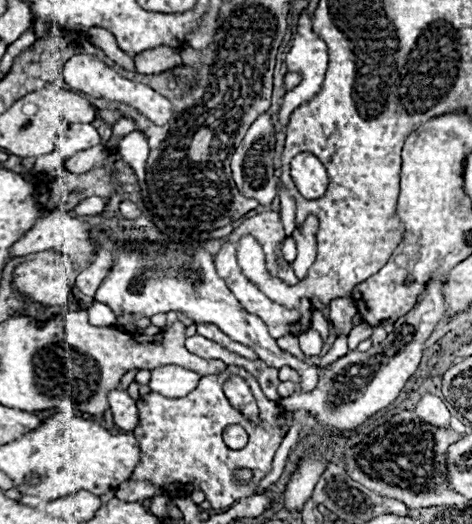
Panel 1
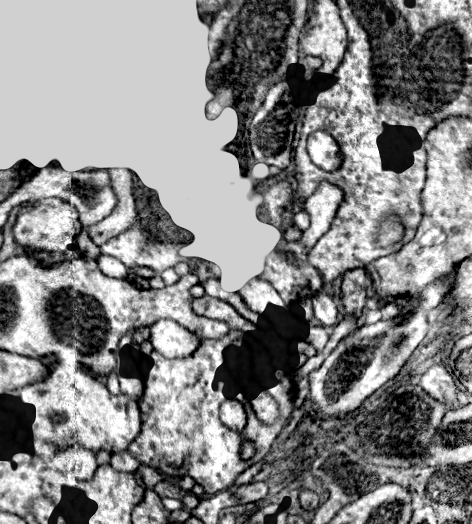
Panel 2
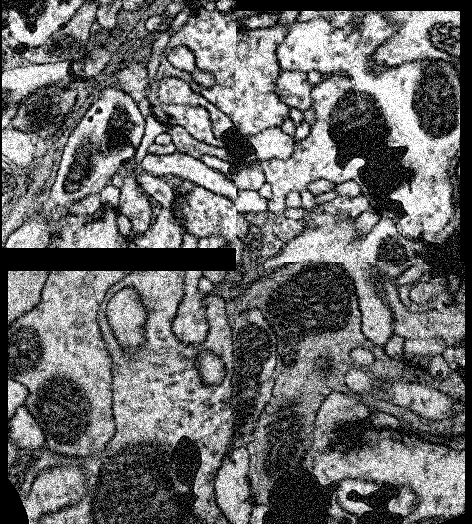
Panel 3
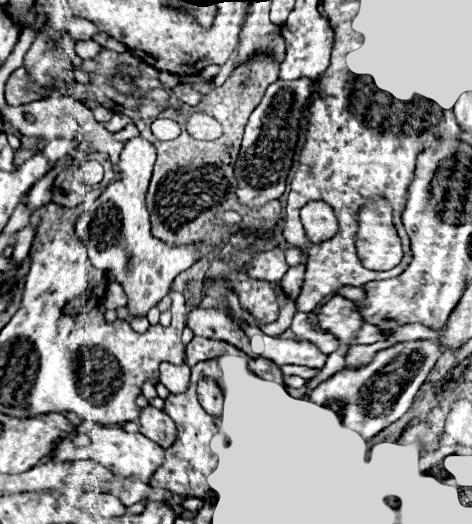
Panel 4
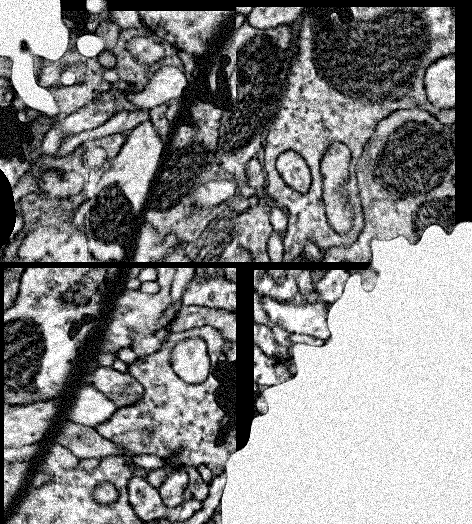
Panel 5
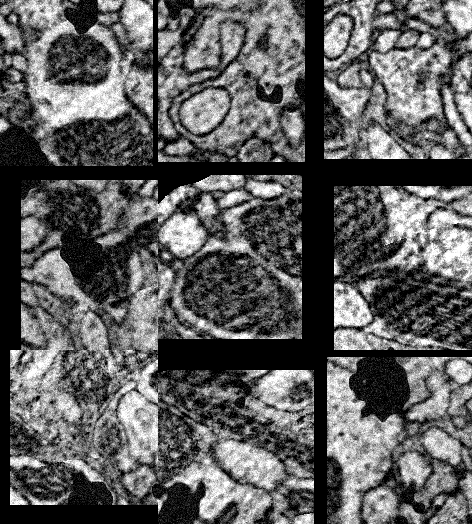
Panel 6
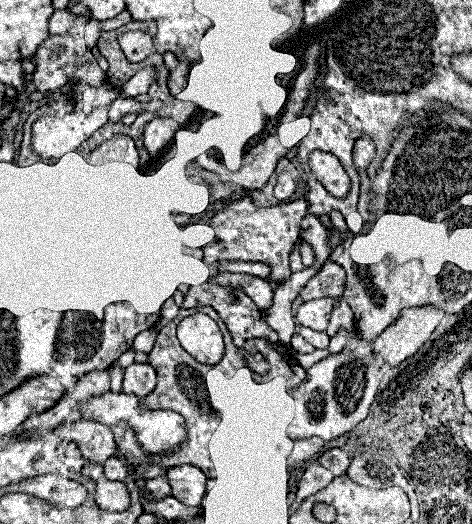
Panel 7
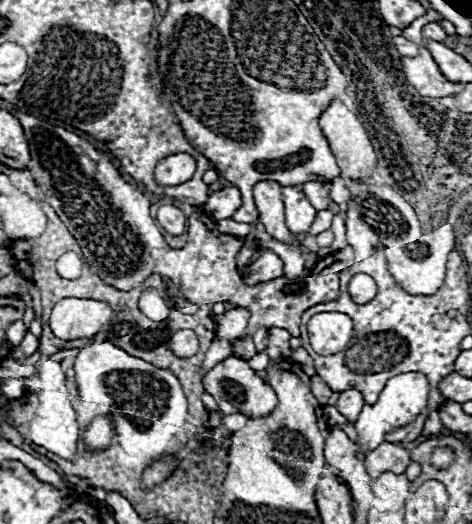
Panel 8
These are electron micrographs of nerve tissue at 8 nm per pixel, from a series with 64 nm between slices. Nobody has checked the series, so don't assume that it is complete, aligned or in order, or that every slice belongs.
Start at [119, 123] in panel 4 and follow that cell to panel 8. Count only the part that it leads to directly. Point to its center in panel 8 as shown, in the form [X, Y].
[16, 332]

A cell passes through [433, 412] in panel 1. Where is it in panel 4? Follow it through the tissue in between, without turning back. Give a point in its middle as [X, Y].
[461, 423]

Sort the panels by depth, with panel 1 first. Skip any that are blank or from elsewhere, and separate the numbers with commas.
1, 2, 3, 4, 5, 6, 7, 8

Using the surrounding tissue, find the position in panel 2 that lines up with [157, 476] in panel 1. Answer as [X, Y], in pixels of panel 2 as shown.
[152, 449]

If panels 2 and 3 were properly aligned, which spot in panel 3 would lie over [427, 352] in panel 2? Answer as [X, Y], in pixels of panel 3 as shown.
[42, 179]

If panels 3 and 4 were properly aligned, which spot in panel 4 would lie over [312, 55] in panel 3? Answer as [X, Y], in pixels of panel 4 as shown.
[131, 448]

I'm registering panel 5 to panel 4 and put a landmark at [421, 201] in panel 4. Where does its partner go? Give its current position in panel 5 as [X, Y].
[379, 160]

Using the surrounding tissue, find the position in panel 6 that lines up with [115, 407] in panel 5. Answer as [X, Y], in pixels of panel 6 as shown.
[276, 157]

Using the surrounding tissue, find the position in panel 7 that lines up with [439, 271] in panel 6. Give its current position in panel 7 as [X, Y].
[312, 106]

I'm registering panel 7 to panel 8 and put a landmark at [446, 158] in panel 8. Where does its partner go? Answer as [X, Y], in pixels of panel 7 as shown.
[417, 437]

